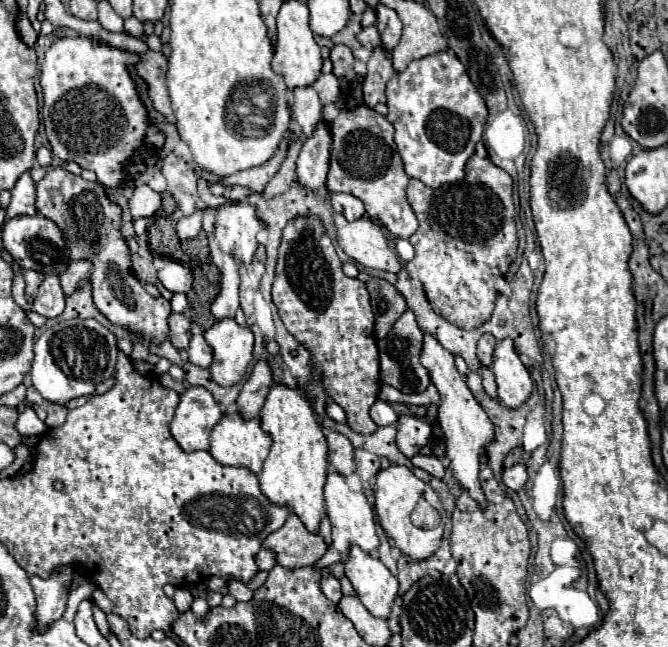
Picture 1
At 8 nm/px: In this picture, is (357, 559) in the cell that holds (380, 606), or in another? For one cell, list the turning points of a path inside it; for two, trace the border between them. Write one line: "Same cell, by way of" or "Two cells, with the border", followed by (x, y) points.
Same cell, by way of (371, 583)

